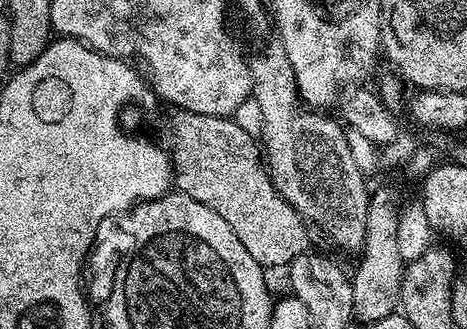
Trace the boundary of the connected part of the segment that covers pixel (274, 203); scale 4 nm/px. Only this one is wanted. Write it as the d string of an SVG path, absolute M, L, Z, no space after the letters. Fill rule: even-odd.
M181 109L173 110L170 114L172 115L164 125L164 147L170 156L172 181L177 190L201 204L208 205L210 209L215 209L216 213L224 217L224 221L232 225L232 233L240 237L244 249L252 253L254 260L263 269L289 268L293 259L311 250L311 224L288 201L284 201L282 194L275 189L269 170L264 166L264 155L255 136L245 132L229 116L196 114Z

